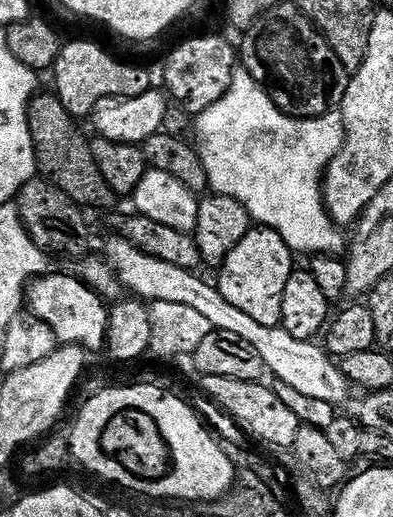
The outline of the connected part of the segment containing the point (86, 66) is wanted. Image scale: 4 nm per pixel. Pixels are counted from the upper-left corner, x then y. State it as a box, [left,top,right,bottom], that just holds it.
[53,40,152,118]

